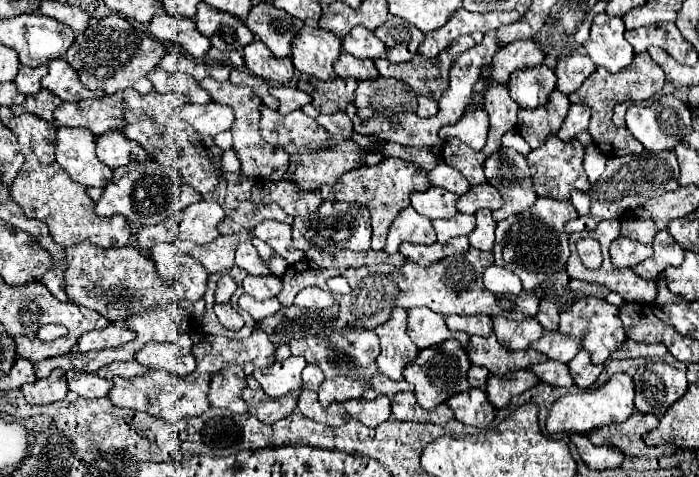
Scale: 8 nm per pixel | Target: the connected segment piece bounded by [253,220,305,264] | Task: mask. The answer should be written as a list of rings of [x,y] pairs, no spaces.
[[[267,220],[267,222],[261,222],[259,226],[255,226],[253,232],[257,238],[267,242],[279,256],[283,256],[289,264],[295,264],[305,258],[305,254],[293,246],[291,224]]]

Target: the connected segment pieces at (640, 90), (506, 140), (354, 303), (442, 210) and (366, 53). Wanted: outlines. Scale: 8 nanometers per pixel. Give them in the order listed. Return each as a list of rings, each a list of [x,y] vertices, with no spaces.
[[[643,52],[643,54],[637,54],[635,60],[631,62],[631,66],[627,70],[619,70],[619,74],[607,74],[607,70],[603,68],[597,68],[593,78],[587,78],[587,82],[583,82],[581,90],[571,94],[569,100],[571,102],[581,102],[581,104],[587,104],[591,108],[591,124],[589,124],[589,134],[593,136],[593,142],[595,146],[607,156],[625,156],[625,154],[641,154],[645,148],[639,140],[635,140],[633,134],[629,134],[629,130],[623,130],[623,128],[617,128],[613,122],[611,122],[611,116],[613,116],[613,108],[615,104],[621,104],[621,102],[627,102],[627,100],[643,100],[643,98],[651,98],[653,94],[657,94],[665,84],[665,74],[663,70],[651,62],[649,54]]]
[[[511,130],[511,132],[507,132],[505,136],[503,136],[503,146],[505,148],[513,148],[513,150],[517,150],[519,154],[529,154],[531,152],[531,146],[527,146],[527,142],[515,132],[515,130]]]
[[[473,246],[455,256],[447,256],[443,260],[433,262],[433,266],[419,266],[417,262],[407,260],[401,268],[391,264],[377,264],[377,266],[361,266],[361,268],[349,268],[349,270],[333,270],[333,276],[343,276],[351,286],[351,292],[341,296],[333,294],[333,298],[339,302],[337,316],[331,318],[331,328],[323,330],[325,342],[331,344],[333,332],[345,332],[347,328],[363,328],[373,330],[385,324],[391,318],[393,308],[401,306],[405,310],[411,310],[415,306],[427,306],[437,314],[449,316],[449,314],[461,314],[461,316],[473,316],[473,314],[485,314],[491,318],[511,318],[511,320],[525,320],[527,316],[537,314],[537,296],[533,292],[521,292],[519,296],[511,296],[517,302],[517,308],[513,312],[501,310],[495,300],[497,294],[489,292],[483,286],[483,270],[493,264],[493,254],[475,250]]]
[[[431,186],[425,192],[415,192],[411,194],[411,206],[425,218],[429,220],[437,220],[437,218],[453,218],[457,214],[455,202],[457,202],[457,194],[439,188],[439,186]]]
[[[355,26],[343,38],[343,50],[355,58],[387,58],[387,48],[383,46],[383,42],[365,26]]]

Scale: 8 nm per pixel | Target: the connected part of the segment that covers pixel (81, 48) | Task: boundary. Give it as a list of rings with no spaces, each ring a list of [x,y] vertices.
[[[113,14],[101,20],[93,20],[89,28],[79,34],[73,46],[67,50],[65,60],[79,74],[79,80],[89,90],[103,90],[105,94],[115,94],[125,88],[133,88],[139,94],[149,94],[153,90],[147,74],[165,56],[165,46],[155,42],[145,32],[133,28],[127,20]]]

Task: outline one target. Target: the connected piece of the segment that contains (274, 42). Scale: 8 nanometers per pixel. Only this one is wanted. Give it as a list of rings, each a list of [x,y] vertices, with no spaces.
[[[259,2],[247,16],[247,28],[275,54],[289,56],[291,40],[303,28],[299,18],[291,18],[285,10],[275,8],[269,2]]]

